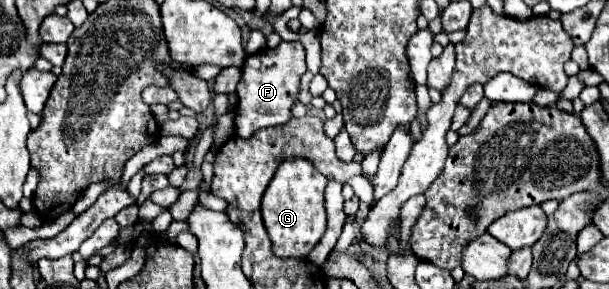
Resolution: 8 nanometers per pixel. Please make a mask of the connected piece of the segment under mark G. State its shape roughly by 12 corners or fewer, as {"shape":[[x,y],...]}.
{"shape":[[279,164],[261,214],[279,258],[307,258],[327,228],[327,178]]}

